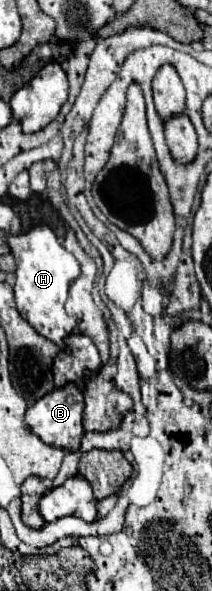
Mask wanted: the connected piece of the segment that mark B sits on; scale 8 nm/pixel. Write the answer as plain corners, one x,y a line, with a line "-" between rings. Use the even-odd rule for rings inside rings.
65,384
63,388
55,388
53,392
39,398
31,408
25,412
25,422
31,428
35,436
39,436
45,444
65,448
65,450
77,450
83,438
83,424
81,424
81,412
83,412
83,394
75,384

